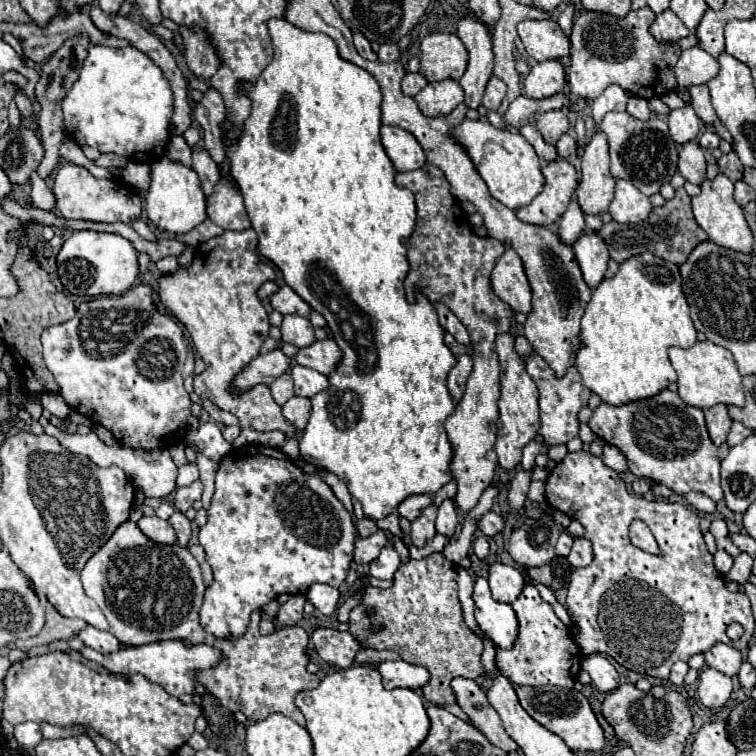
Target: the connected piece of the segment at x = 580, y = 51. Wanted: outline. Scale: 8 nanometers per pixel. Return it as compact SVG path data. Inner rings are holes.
M649 6L631 10L623 18L603 12L577 14L571 34L571 94L595 100L609 84L619 84L625 92L649 100L661 98L667 92L681 90L673 74L673 66L681 56L681 48L677 44L661 46L661 42L649 34L653 20L655 12Z

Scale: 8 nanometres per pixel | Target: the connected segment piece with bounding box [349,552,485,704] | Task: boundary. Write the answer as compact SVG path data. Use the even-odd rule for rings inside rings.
M441 552L431 554L421 560L409 560L407 564L401 564L401 568L395 572L395 582L391 588L373 588L363 584L363 602L353 608L349 618L349 632L357 636L357 640L365 648L375 650L393 650L401 656L401 660L409 664L423 666L431 672L431 684L425 684L425 698L435 704L455 704L455 696L451 690L451 680L455 676L463 678L479 678L485 674L485 668L481 664L481 652L483 652L483 640L477 638L463 620L463 610L457 598L457 570L451 562L445 560ZM371 626L383 626L381 632L373 634Z

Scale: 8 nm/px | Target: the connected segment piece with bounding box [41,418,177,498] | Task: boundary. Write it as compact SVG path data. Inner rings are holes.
M41 420L41 424L45 426L45 434L49 436L55 436L69 452L75 452L75 454L85 454L89 456L97 466L119 466L125 476L129 478L129 482L137 488L143 488L145 494L149 498L167 498L175 488L175 478L177 478L177 466L175 462L171 460L169 456L169 450L167 448L159 448L159 450L135 450L135 448L127 448L127 446L121 446L121 444L113 444L113 446L105 446L95 432L89 432L87 436L81 436L81 434L71 434L67 430L61 430L53 424L49 424L49 420Z

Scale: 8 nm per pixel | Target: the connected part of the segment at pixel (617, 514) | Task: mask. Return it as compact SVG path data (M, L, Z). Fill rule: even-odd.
M585 450L569 452L549 472L549 478L545 482L545 498L551 508L561 510L569 518L581 522L581 526L585 528L585 538L593 546L593 562L585 568L577 568L571 574L567 590L567 608L573 614L575 626L579 628L575 642L585 656L603 652L615 658L627 670L667 680L671 666L677 660L687 662L693 654L707 652L717 642L729 644L741 652L749 648L755 634L755 620L751 614L749 598L743 592L729 592L723 576L715 570L713 556L709 554L699 530L697 510L679 502L667 502L661 498L647 500L645 496L629 494L619 472L607 468L601 458ZM637 518L651 528L659 544L659 554L649 554L631 544L629 526ZM731 622L739 622L745 628L741 640L733 642L727 638L725 628Z

